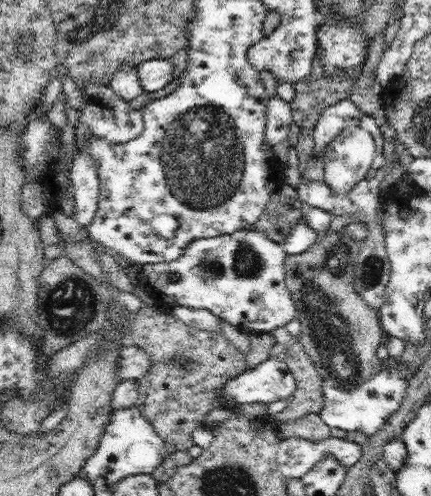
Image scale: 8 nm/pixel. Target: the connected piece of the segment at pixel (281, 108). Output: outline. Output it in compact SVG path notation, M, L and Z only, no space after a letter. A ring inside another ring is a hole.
M272 96L266 111L265 137L270 143L272 152L281 160L282 164L287 162L289 146L289 128L293 123L292 107L284 102L280 96Z

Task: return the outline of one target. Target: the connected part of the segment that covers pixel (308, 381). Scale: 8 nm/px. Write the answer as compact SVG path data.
M285 327L272 330L270 334L280 345L284 346L282 360L286 362L290 373L295 376L298 388L293 392L287 408L276 416L276 423L302 418L313 412L319 414L324 406L321 385L324 381L316 371L314 362L307 356L300 345L299 338L291 336Z

